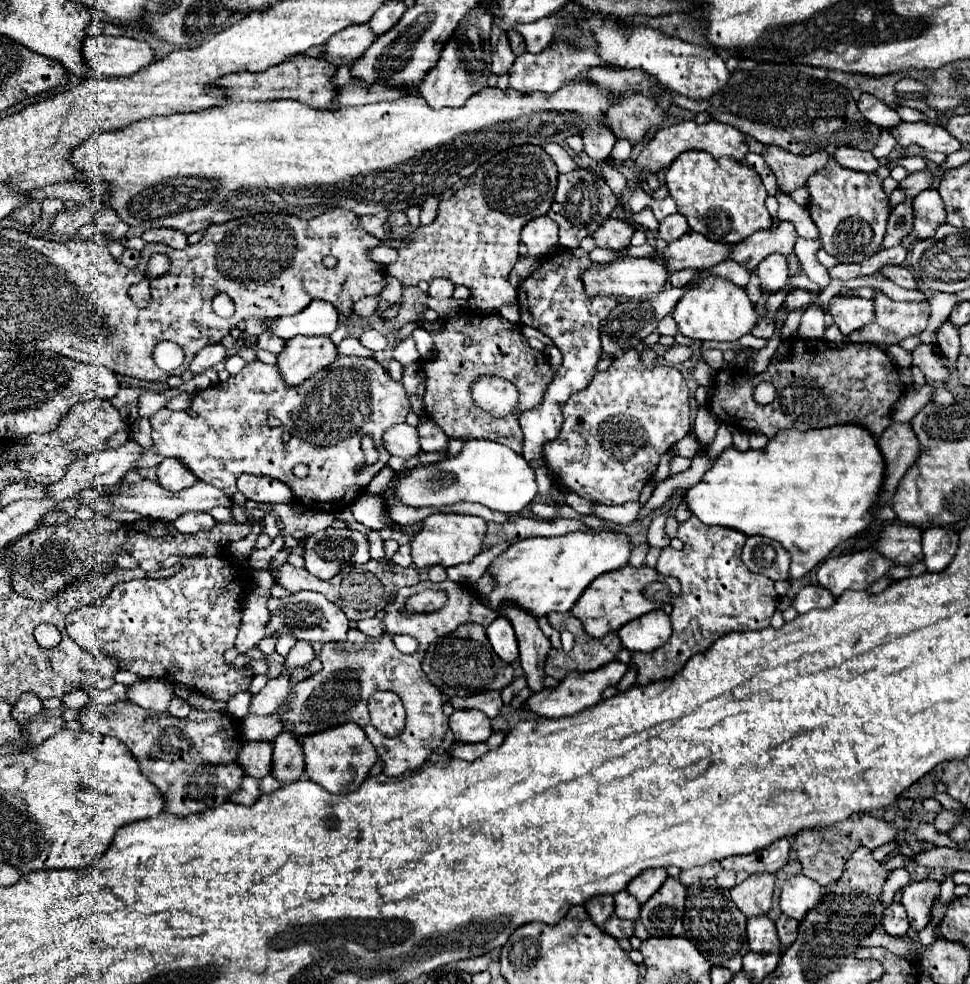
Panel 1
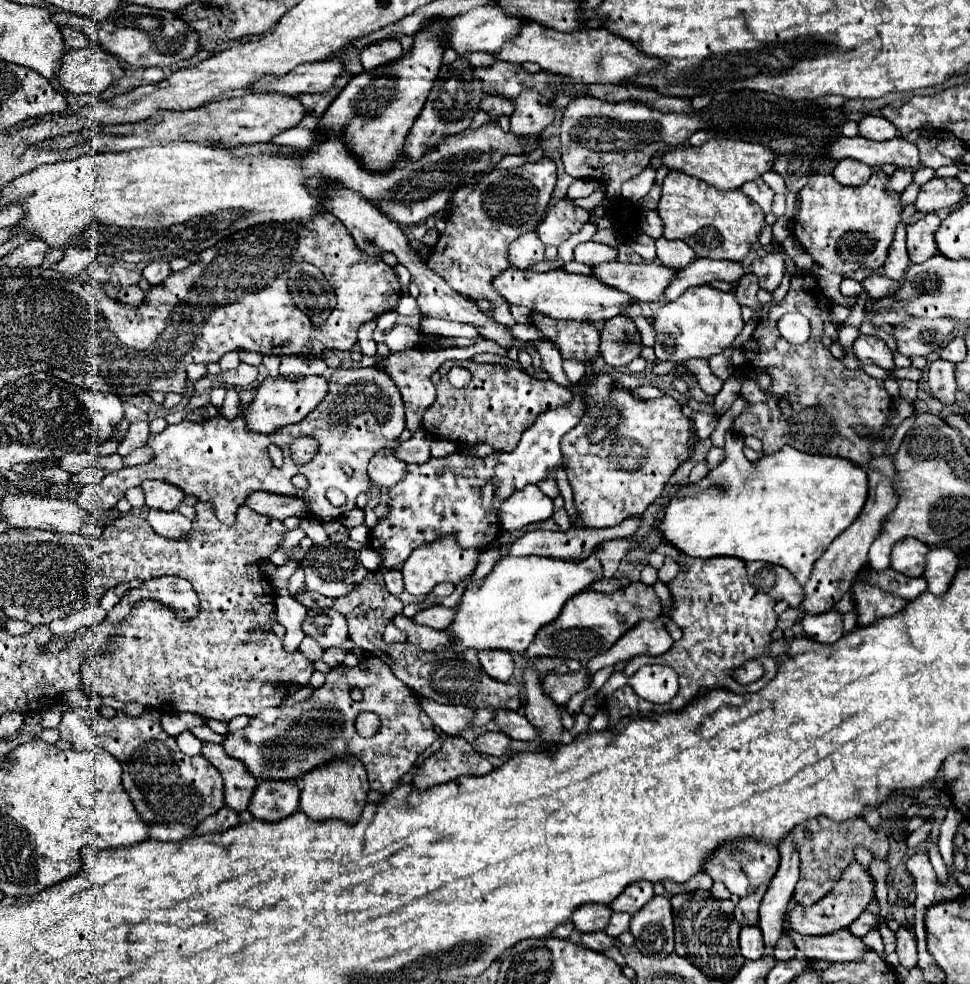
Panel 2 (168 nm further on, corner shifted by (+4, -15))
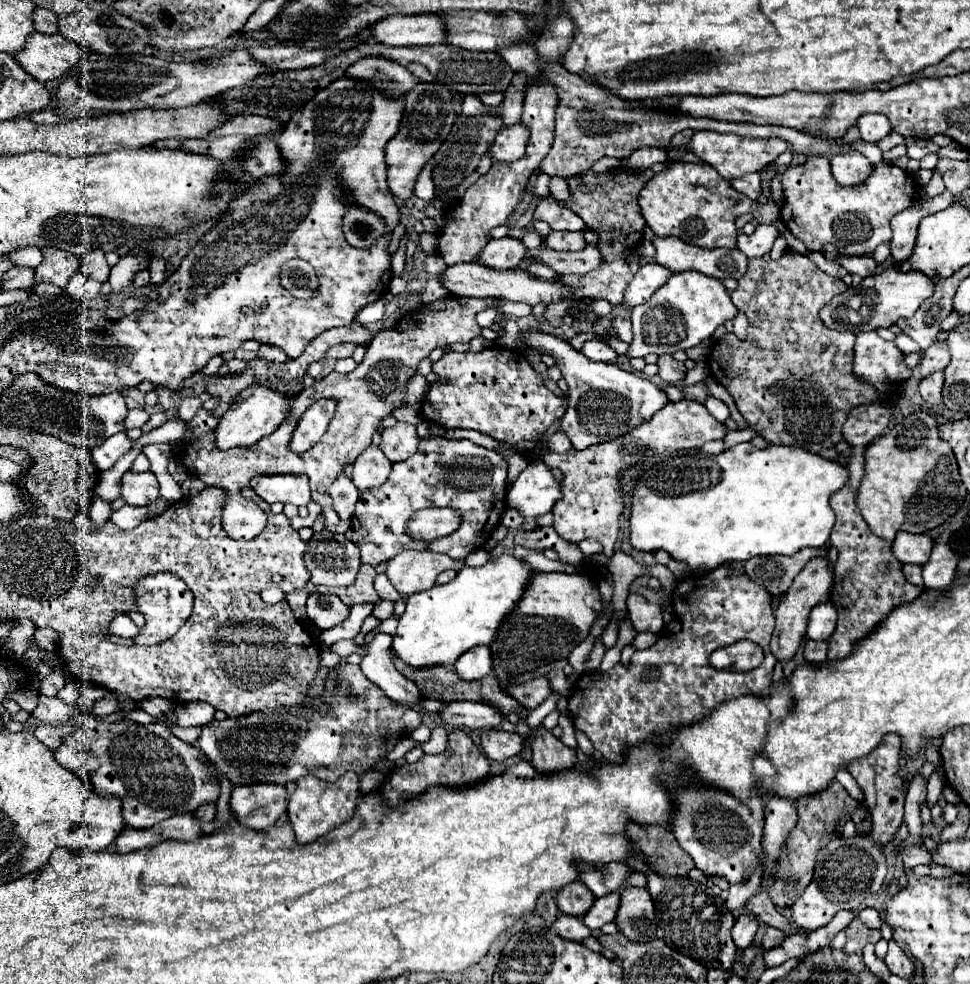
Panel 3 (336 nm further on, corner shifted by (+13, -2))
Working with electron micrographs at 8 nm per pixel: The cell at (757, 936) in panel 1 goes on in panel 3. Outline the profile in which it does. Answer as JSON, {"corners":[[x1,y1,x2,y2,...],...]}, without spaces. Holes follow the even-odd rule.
{"corners":[[742,914,736,918,734,928,732,928,732,938,738,948,748,948,756,936,758,930,758,920,752,914]]}

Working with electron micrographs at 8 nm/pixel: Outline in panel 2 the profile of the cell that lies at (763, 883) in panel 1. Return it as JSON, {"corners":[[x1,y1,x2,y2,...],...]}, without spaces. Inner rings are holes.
{"corners":[[759,887,755,893,743,897,737,905,735,905,735,919,739,925,757,925,759,923,759,905,763,899,763,887]]}

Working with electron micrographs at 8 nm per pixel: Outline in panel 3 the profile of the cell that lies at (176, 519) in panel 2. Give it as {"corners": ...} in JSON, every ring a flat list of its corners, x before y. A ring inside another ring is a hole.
{"corners":[[160,500,162,504,150,504,150,506,140,506,140,508,136,508,136,506,122,506,120,510,116,510,112,516,110,516,110,520,118,526,118,528,122,528,122,530,132,530,132,528,136,528,140,522,144,522,144,520,148,520,148,518,152,518,152,516,156,516,156,514,160,514,166,506,168,506,168,502,164,502,164,500]]}

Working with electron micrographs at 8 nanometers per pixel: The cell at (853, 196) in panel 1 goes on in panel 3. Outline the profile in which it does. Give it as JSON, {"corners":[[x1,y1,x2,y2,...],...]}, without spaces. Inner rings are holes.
{"corners":[[814,156,800,166,790,166,782,174,784,226,806,244,808,250,824,250,826,244,838,248,840,256,872,256,876,246,892,238,890,220,894,214,912,206,918,196,918,184,910,174,890,162,880,162,860,186,838,186,830,172,830,160]]}

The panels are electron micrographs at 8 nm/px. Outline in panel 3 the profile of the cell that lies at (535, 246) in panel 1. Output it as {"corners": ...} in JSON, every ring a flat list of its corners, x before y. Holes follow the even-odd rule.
{"corners":[[506,236,500,240,490,240,478,262,490,268,518,268,520,262,526,258,526,250,528,248,522,240]]}

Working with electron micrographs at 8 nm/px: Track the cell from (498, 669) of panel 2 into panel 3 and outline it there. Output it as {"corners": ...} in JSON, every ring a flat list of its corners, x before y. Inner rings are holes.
{"corners":[[476,646,456,660,456,670,464,680,480,680,492,672,492,652,488,646]]}

